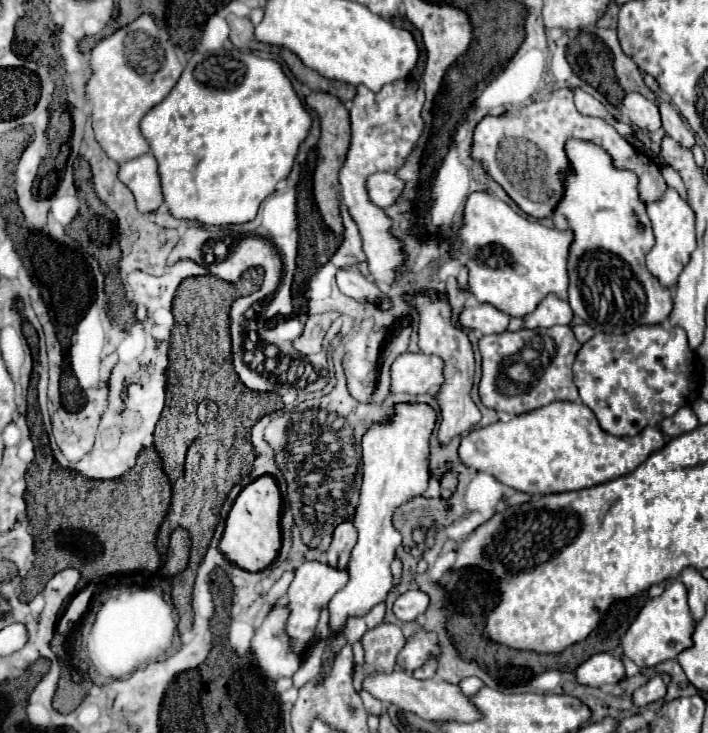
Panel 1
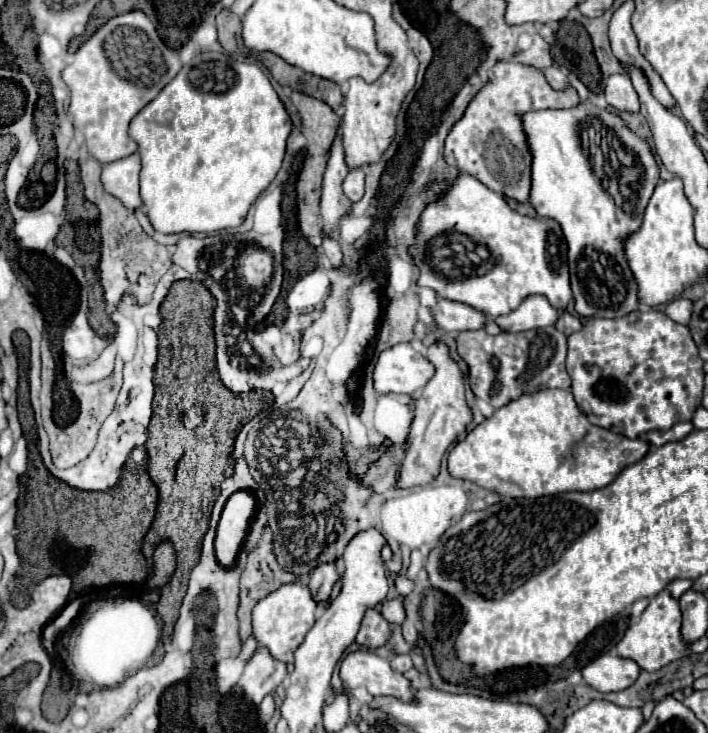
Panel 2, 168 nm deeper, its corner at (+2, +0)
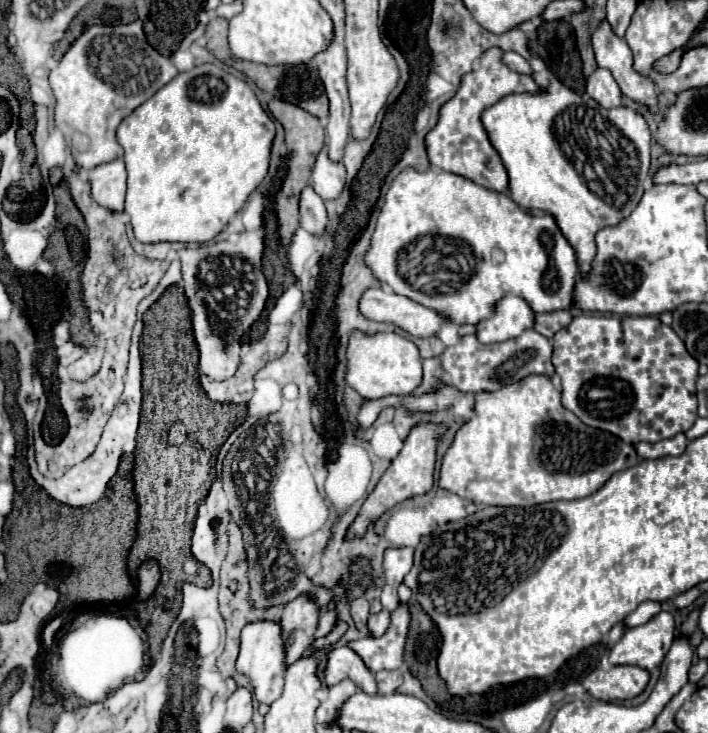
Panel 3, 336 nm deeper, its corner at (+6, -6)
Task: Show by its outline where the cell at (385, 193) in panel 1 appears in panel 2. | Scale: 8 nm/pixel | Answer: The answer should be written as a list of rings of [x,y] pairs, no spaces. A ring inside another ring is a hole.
[[[350,170],[346,180],[344,180],[344,194],[352,200],[358,202],[364,196],[364,172],[362,170]]]

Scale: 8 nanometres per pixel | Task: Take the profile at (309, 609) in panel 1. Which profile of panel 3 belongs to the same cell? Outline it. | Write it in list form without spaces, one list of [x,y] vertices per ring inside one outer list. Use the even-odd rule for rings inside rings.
[[[256,622],[248,624],[242,630],[242,644],[240,654],[236,660],[236,672],[248,678],[248,684],[252,688],[252,696],[258,704],[270,706],[280,694],[284,684],[284,644],[282,644],[282,630],[278,628],[278,622]]]

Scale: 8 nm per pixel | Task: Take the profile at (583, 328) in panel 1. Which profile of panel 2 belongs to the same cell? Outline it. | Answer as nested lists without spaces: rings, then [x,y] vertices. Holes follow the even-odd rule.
[[[562,312],[562,316],[560,316],[560,318],[558,318],[558,322],[556,322],[556,328],[558,328],[558,330],[562,330],[566,336],[570,336],[570,334],[574,334],[574,332],[582,330],[582,320],[580,320],[578,316],[574,316],[574,314]]]

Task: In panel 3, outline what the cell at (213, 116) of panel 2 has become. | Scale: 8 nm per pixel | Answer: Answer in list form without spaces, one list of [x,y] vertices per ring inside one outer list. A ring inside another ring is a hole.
[[[214,64],[196,66],[188,72],[178,74],[174,80],[170,80],[166,86],[162,86],[152,98],[148,98],[132,114],[128,114],[116,130],[116,140],[124,148],[124,162],[126,162],[126,172],[128,172],[128,190],[126,190],[124,212],[130,216],[130,224],[132,224],[136,240],[144,242],[144,244],[152,244],[152,242],[200,242],[202,244],[202,242],[212,240],[216,234],[220,234],[222,228],[244,206],[250,192],[264,180],[264,176],[268,172],[270,146],[272,146],[274,134],[276,134],[274,122],[262,110],[256,94],[250,90],[250,86],[242,78],[236,78],[234,74],[228,74]]]

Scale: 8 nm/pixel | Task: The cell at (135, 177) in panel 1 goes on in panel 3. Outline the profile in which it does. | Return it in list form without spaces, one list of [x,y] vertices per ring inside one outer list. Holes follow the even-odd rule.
[[[112,160],[100,164],[90,170],[90,184],[92,184],[92,198],[112,210],[124,210],[124,196],[126,196],[126,166],[124,160]]]

